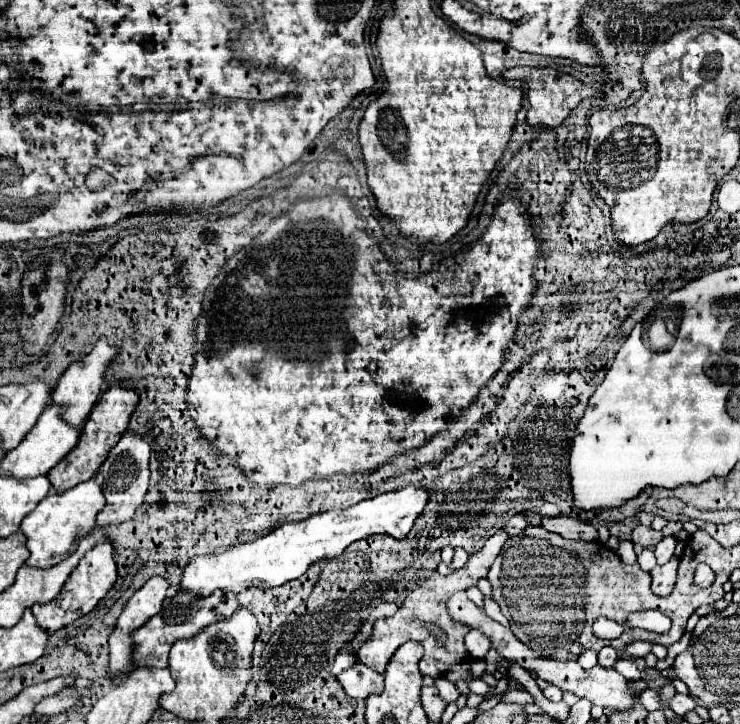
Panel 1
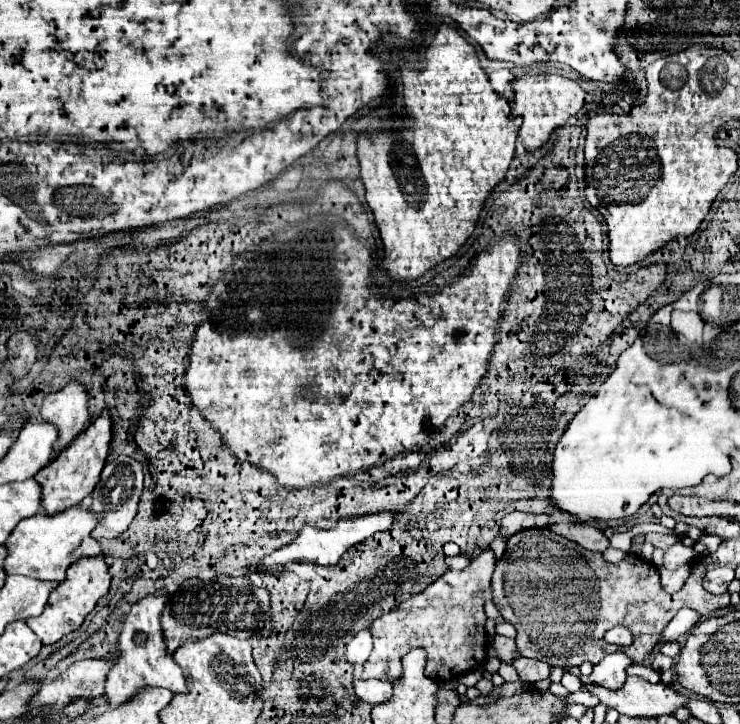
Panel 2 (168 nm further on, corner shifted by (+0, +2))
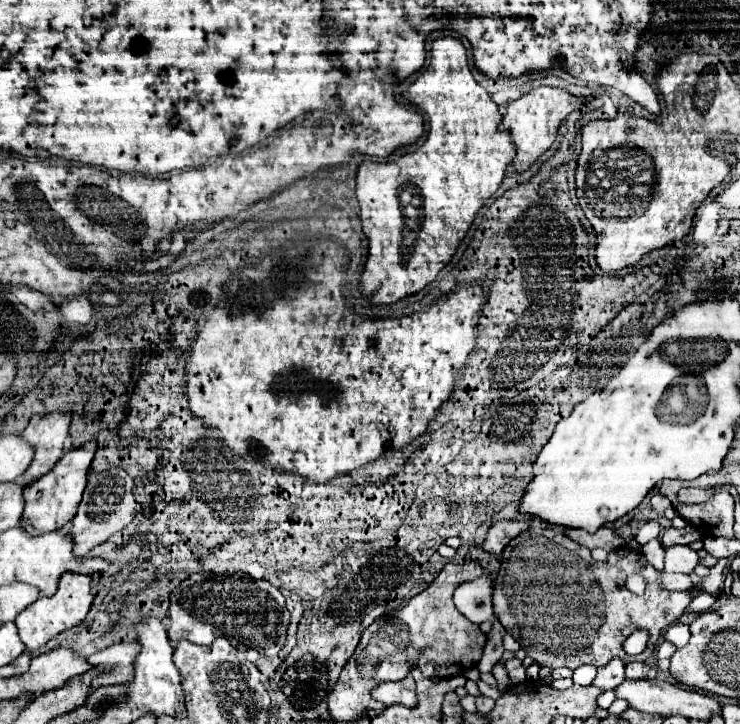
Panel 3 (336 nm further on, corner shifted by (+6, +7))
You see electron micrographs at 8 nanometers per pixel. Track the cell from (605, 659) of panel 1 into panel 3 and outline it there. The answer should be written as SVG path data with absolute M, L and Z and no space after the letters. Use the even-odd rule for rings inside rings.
M610 660L610 664L598 668L598 676L594 680L594 686L602 688L602 690L614 690L616 686L620 686L624 682L624 662L620 660Z

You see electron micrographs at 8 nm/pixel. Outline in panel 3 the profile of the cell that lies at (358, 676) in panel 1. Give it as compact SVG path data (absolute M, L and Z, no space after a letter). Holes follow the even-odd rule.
M408 674L402 682L386 682L386 684L380 684L378 688L374 688L372 696L378 700L378 702L384 702L388 706L392 704L402 704L406 708L414 708L418 704L418 698L416 698L416 686L414 686L414 678L412 674Z

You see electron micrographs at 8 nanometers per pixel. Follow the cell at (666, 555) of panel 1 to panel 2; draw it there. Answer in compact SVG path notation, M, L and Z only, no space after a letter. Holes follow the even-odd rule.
M676 543L676 545L672 545L672 547L668 547L664 551L664 563L662 565L666 569L676 569L680 565L690 563L692 559L694 559L694 549L692 547L686 547L682 543Z

